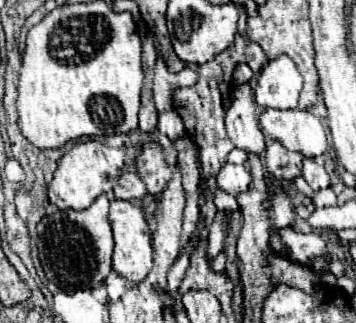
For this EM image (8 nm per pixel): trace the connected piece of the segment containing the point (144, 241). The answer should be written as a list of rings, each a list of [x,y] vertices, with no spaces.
[[[112,200],[110,204],[110,224],[114,230],[114,254],[112,254],[112,270],[126,278],[132,284],[140,284],[150,268],[152,268],[152,240],[142,208],[134,206],[128,200]]]

